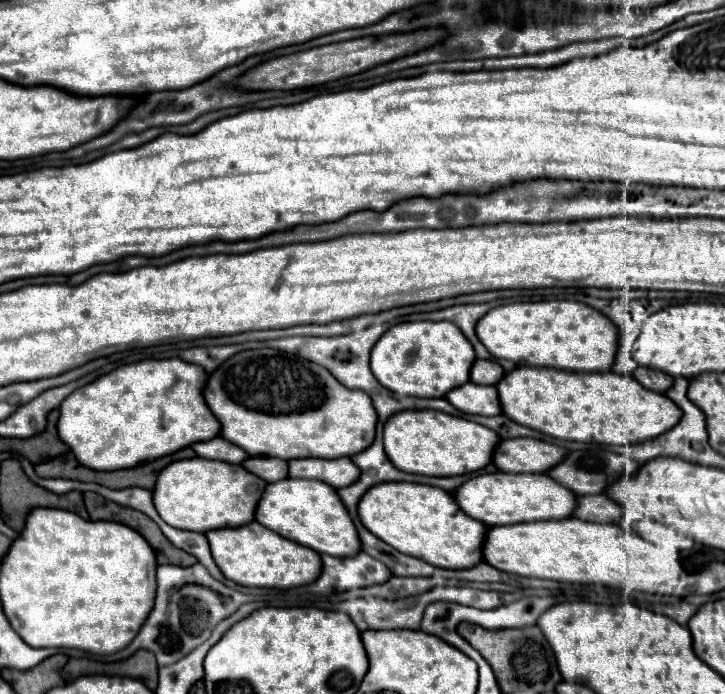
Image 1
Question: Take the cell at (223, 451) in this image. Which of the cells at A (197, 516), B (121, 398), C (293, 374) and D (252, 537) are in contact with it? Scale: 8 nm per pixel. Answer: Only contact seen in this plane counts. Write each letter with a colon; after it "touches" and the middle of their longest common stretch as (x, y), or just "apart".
A: touches (218, 460)
B: touches (205, 440)
C: touches (234, 444)
D: apart

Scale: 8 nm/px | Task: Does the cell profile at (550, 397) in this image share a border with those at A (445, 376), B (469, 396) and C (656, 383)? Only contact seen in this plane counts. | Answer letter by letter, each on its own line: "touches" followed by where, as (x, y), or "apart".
A: apart
B: touches (498, 398)
C: touches (646, 388)

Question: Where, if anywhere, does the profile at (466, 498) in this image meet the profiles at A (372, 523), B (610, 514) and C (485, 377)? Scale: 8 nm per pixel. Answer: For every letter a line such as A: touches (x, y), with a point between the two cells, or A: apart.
A: touches (466, 513)
B: touches (574, 506)
C: apart

